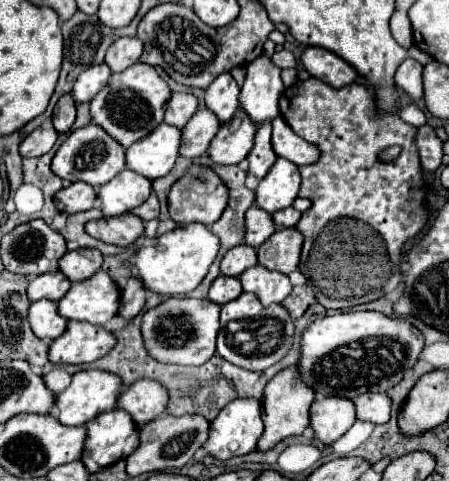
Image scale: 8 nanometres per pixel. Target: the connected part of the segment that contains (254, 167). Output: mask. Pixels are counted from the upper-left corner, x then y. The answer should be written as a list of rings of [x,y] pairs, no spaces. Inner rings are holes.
[[[262,123],[258,127],[258,131],[256,131],[254,147],[248,153],[248,173],[258,177],[258,179],[262,179],[268,173],[268,169],[274,165],[274,161],[276,161],[276,153],[272,149],[270,135],[272,135],[272,125]]]

